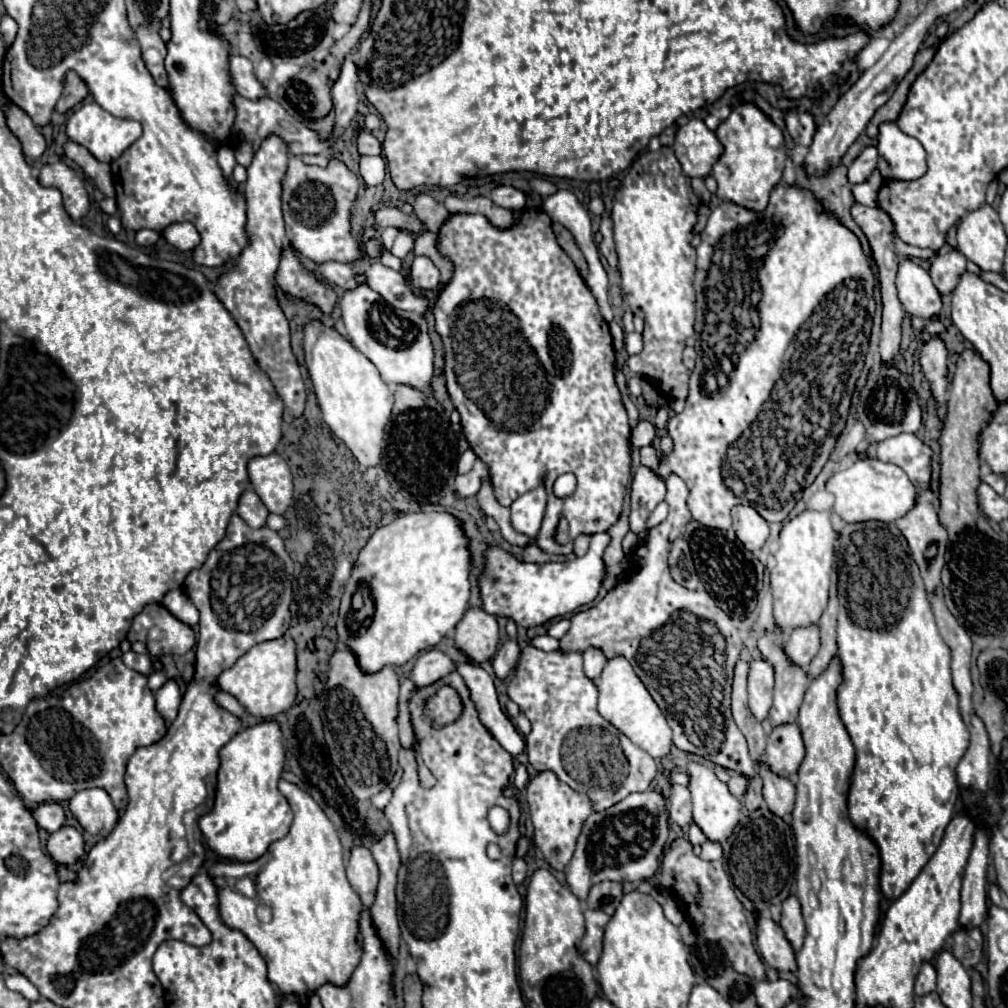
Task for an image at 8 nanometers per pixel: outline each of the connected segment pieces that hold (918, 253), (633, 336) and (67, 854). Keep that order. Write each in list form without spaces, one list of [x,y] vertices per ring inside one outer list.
[[[894,235],[895,252],[900,257],[912,256],[929,260],[934,256],[934,251],[930,249],[922,249],[915,246],[910,246],[902,242],[896,235]]]
[[[631,332],[625,336],[625,350],[629,352],[629,356],[635,356],[643,350],[643,336],[637,332]]]
[[[63,826],[61,830],[53,832],[47,840],[47,852],[51,854],[51,858],[57,864],[63,866],[73,866],[77,864],[83,854],[85,854],[85,842],[83,836],[71,828],[71,826]]]

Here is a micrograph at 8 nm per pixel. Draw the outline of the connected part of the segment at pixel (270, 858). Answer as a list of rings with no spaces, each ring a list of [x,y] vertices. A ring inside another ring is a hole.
[[[279,780],[281,794],[289,800],[289,806],[295,814],[293,824],[289,828],[289,834],[269,846],[269,850],[255,862],[249,864],[225,864],[217,862],[207,868],[209,878],[213,880],[217,894],[219,894],[219,914],[221,920],[233,928],[243,932],[251,944],[259,950],[263,956],[269,980],[279,988],[281,996],[295,992],[301,1000],[301,1004],[307,1002],[309,994],[313,994],[321,984],[345,984],[355,970],[355,966],[361,960],[361,938],[359,938],[359,926],[357,918],[361,914],[361,900],[347,882],[345,876],[345,864],[343,864],[343,848],[339,844],[337,832],[333,830],[333,824],[321,810],[321,806],[311,798],[311,794],[303,788],[299,788],[293,782]],[[243,880],[249,882],[249,890],[243,890]],[[265,904],[271,908],[271,922],[261,924],[257,918],[257,908]]]

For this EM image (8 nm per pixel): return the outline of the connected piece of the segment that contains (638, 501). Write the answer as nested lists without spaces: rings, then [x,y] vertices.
[[[639,466],[635,470],[631,482],[631,532],[639,534],[645,530],[645,520],[653,508],[665,500],[665,490],[665,482],[655,470],[647,466]]]

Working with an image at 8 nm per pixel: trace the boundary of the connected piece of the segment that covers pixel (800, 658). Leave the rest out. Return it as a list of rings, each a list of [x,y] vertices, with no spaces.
[[[817,626],[793,630],[789,640],[783,646],[783,652],[787,654],[787,658],[799,668],[807,668],[809,662],[813,660],[813,656],[817,654],[817,650],[819,650],[819,630],[817,630]]]

